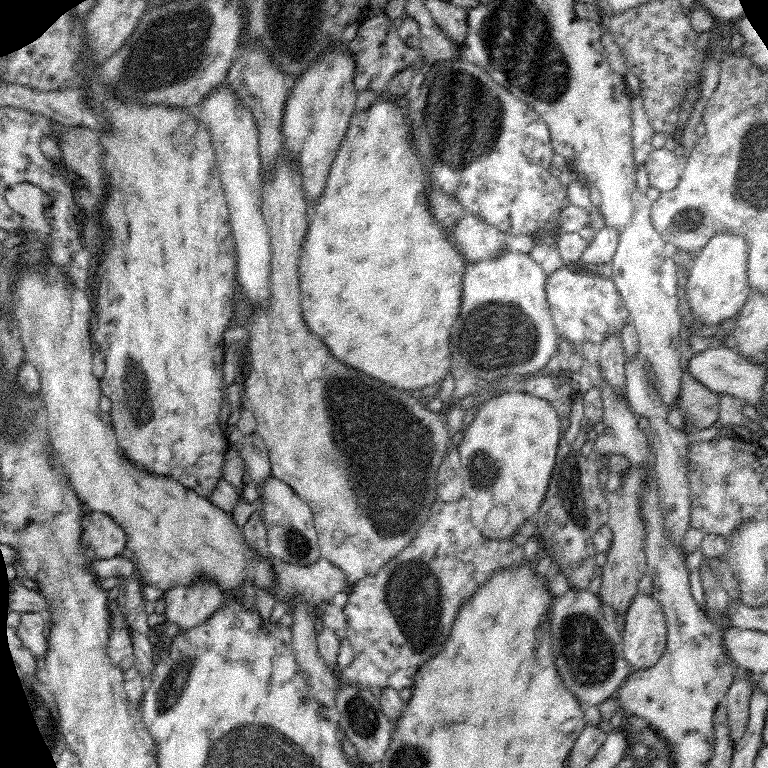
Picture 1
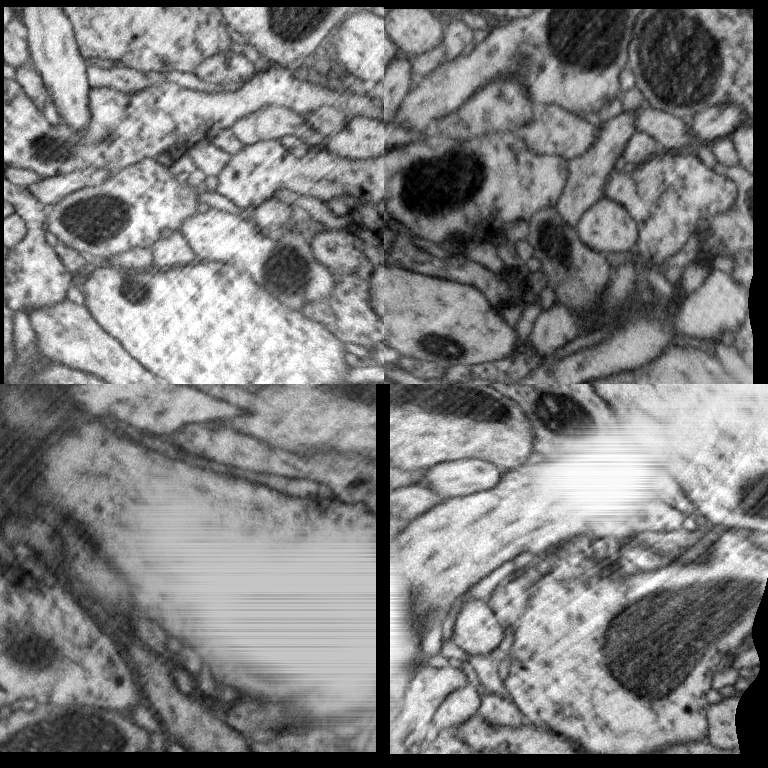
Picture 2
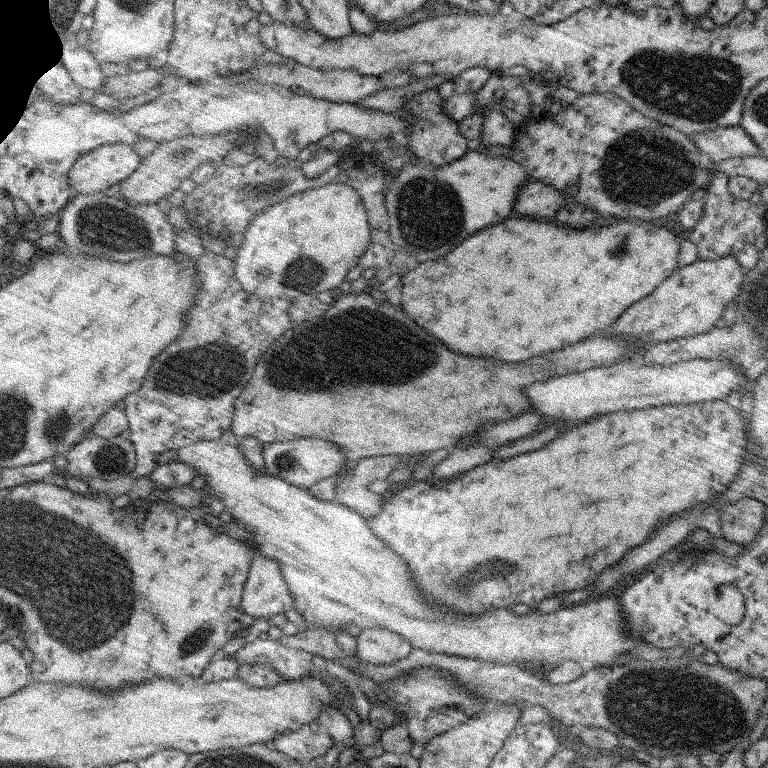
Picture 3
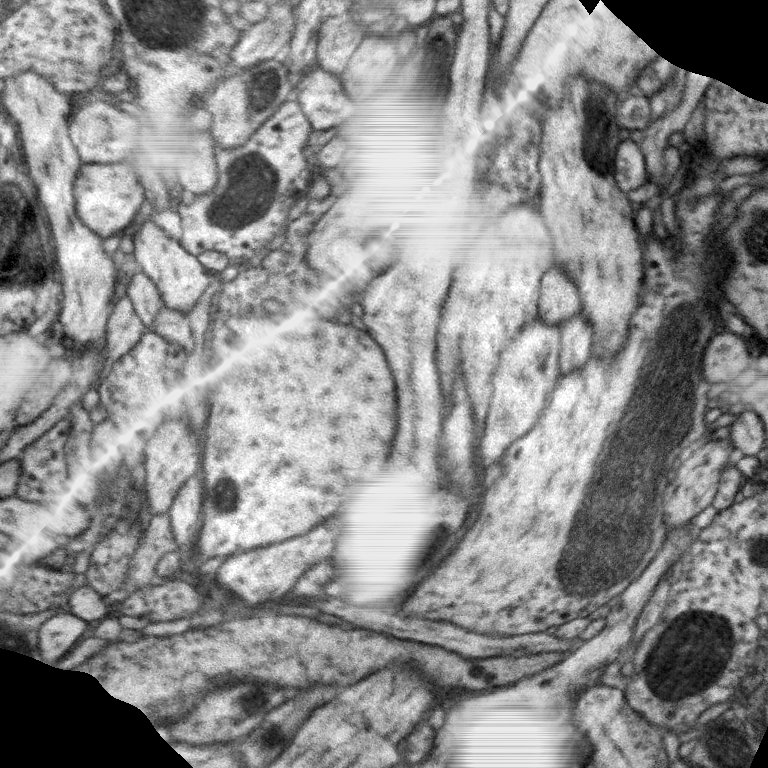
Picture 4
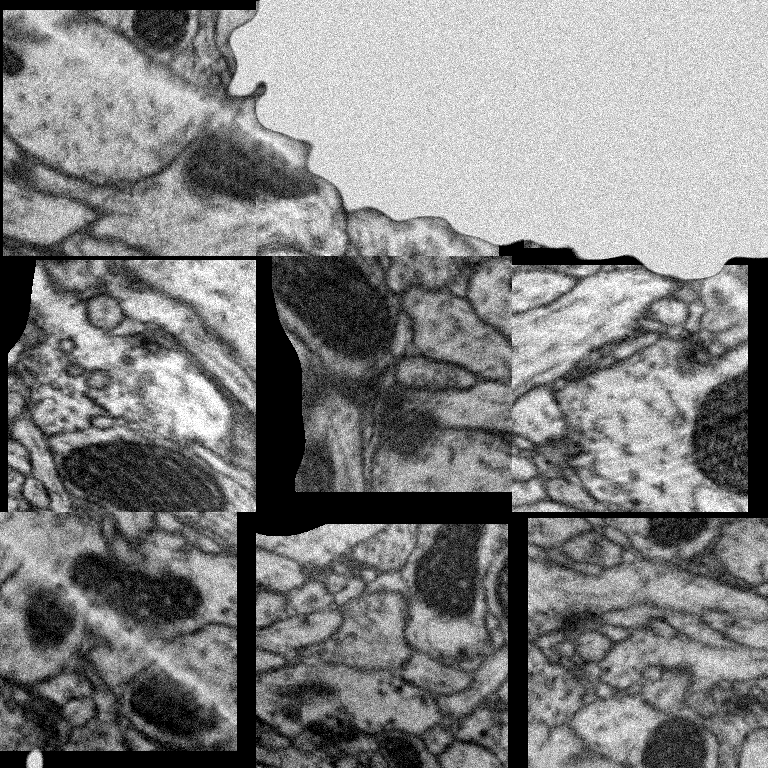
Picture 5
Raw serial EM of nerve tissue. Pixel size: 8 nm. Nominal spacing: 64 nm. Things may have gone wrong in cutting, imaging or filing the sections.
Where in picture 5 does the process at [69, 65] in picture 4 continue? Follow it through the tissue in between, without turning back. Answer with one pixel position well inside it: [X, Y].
[390, 549]

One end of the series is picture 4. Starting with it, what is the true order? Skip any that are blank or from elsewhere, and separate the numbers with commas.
4, 2, 5, 3, 1

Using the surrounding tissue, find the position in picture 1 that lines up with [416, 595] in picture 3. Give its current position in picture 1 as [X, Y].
[139, 488]

